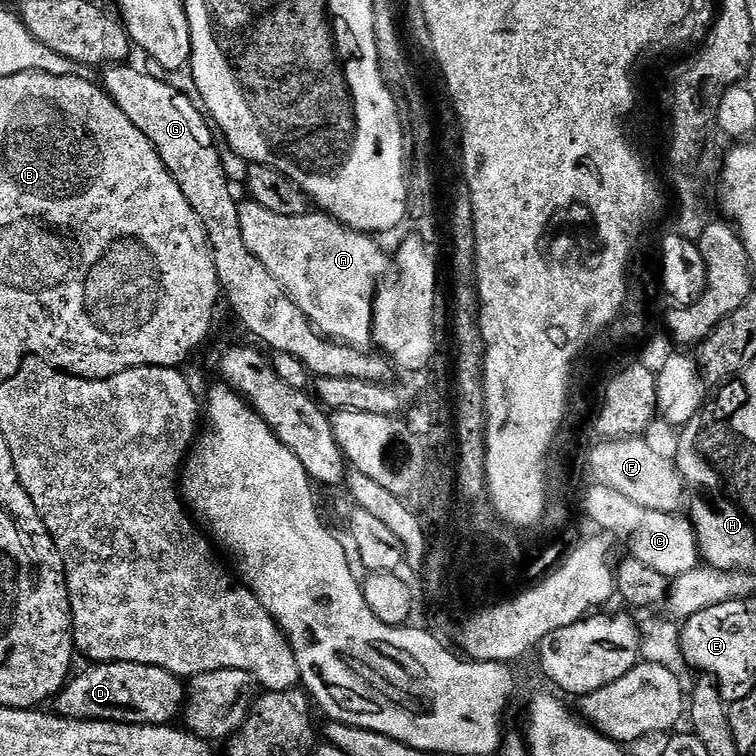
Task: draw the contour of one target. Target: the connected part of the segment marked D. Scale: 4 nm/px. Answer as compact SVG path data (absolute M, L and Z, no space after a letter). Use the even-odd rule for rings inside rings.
M96 662L85 672L77 671L55 697L55 715L68 720L105 720L119 724L158 724L168 726L174 716L179 717L186 699L186 684L183 679L170 670L158 666L146 666L138 662Z

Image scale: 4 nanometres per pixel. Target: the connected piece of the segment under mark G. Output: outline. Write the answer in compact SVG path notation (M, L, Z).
M125 62L105 67L102 87L116 103L118 110L122 110L122 114L126 114L126 118L130 118L130 122L134 122L134 126L138 126L146 138L150 138L166 170L170 170L174 182L178 182L182 194L186 194L186 202L190 202L194 214L198 214L208 235L223 299L228 299L241 326L250 335L257 336L268 350L298 358L298 362L302 362L302 366L306 366L313 377L387 381L390 364L383 355L371 356L371 351L351 348L321 336L278 286L278 282L274 282L262 262L250 254L242 238L238 200L232 197L232 188L223 172L220 148L212 141L213 129L205 113L194 103L193 97L183 96L174 85L148 72L139 72L130 65Z

